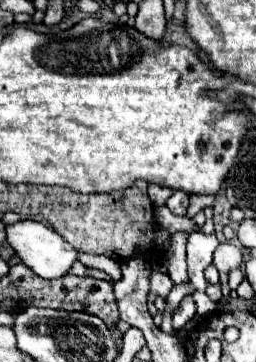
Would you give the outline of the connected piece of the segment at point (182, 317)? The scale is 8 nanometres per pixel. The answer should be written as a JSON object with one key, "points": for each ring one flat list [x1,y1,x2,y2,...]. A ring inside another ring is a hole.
{"points":[[186,296,182,302,180,302,180,306,176,308,176,312,174,312,174,330,178,332,188,320,192,320,196,316,196,302,194,302,194,298,192,296]]}

